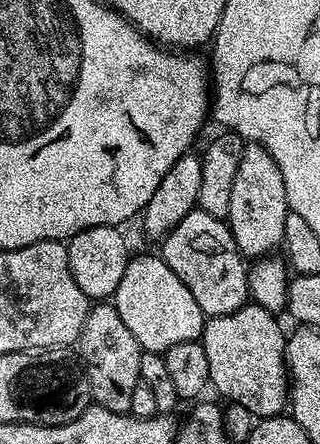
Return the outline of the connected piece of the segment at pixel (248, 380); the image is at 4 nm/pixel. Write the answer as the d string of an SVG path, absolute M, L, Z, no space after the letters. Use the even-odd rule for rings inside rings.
M248 304L203 323L201 341L209 360L210 385L220 399L228 398L228 403L245 408L256 419L280 417L289 406L287 338L275 318L272 311Z

